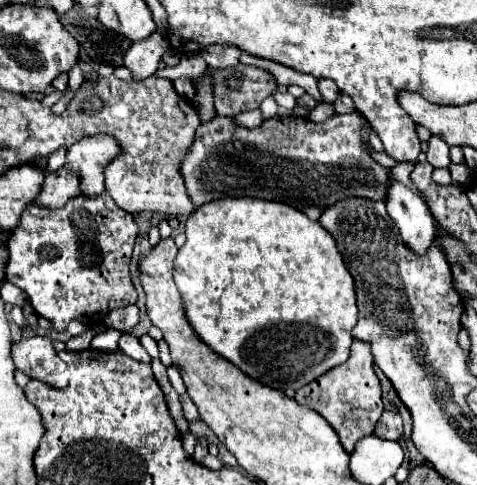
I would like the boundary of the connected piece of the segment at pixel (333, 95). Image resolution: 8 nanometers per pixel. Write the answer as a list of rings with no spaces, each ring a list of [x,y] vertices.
[[[319,79],[319,91],[327,103],[333,103],[339,97],[339,89],[331,79]]]

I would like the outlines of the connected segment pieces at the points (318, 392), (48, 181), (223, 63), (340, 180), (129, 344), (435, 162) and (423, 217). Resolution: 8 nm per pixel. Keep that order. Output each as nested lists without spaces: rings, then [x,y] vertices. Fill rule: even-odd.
[[[355,339],[351,345],[351,357],[339,365],[321,375],[317,381],[305,385],[305,389],[299,389],[295,393],[295,401],[299,405],[307,405],[315,409],[325,421],[335,429],[339,435],[339,441],[347,453],[353,453],[353,445],[361,439],[373,433],[375,423],[379,421],[383,413],[383,401],[381,401],[381,383],[379,377],[373,371],[373,359],[371,359],[371,345],[365,341]]]
[[[69,165],[59,167],[57,171],[49,171],[45,177],[45,185],[37,197],[37,205],[45,205],[51,209],[59,209],[69,201],[71,197],[77,197],[81,193],[79,187],[79,173],[71,169]]]
[[[209,45],[201,51],[201,55],[211,69],[225,69],[239,63],[241,49],[235,45]]]
[[[349,113],[333,115],[325,123],[295,123],[295,129],[283,129],[281,117],[267,119],[255,129],[245,129],[235,125],[229,117],[215,117],[197,127],[193,143],[181,159],[179,171],[195,207],[225,197],[259,197],[293,205],[309,219],[317,221],[323,209],[341,201],[341,197],[369,197],[377,201],[381,199],[381,193],[385,193],[385,177],[391,177],[391,173],[375,163],[369,157],[367,147],[361,145],[363,123],[365,119],[359,117],[359,113]]]
[[[123,333],[123,335],[121,335],[121,339],[119,339],[119,347],[121,347],[129,357],[133,357],[133,359],[137,359],[137,361],[145,361],[145,363],[151,361],[149,353],[141,347],[139,339],[133,337],[131,333]]]
[[[433,137],[429,141],[429,149],[427,149],[427,161],[433,165],[433,167],[449,167],[451,161],[449,161],[449,147],[439,141],[439,137]]]
[[[391,179],[385,195],[385,205],[391,219],[397,223],[403,241],[415,253],[425,253],[435,237],[433,217],[425,201],[409,187]]]

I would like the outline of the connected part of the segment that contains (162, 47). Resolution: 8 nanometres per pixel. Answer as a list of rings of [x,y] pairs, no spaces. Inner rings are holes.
[[[159,31],[149,35],[143,41],[137,41],[131,45],[129,53],[125,53],[125,67],[133,73],[135,81],[147,79],[149,75],[153,75],[159,67],[159,61],[163,57],[163,53],[169,47],[169,39],[165,35],[161,35]]]

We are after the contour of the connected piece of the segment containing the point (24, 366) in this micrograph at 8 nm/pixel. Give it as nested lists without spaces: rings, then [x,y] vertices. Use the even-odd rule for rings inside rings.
[[[49,337],[21,339],[11,347],[15,367],[31,379],[63,389],[69,383],[69,367],[57,357]]]

